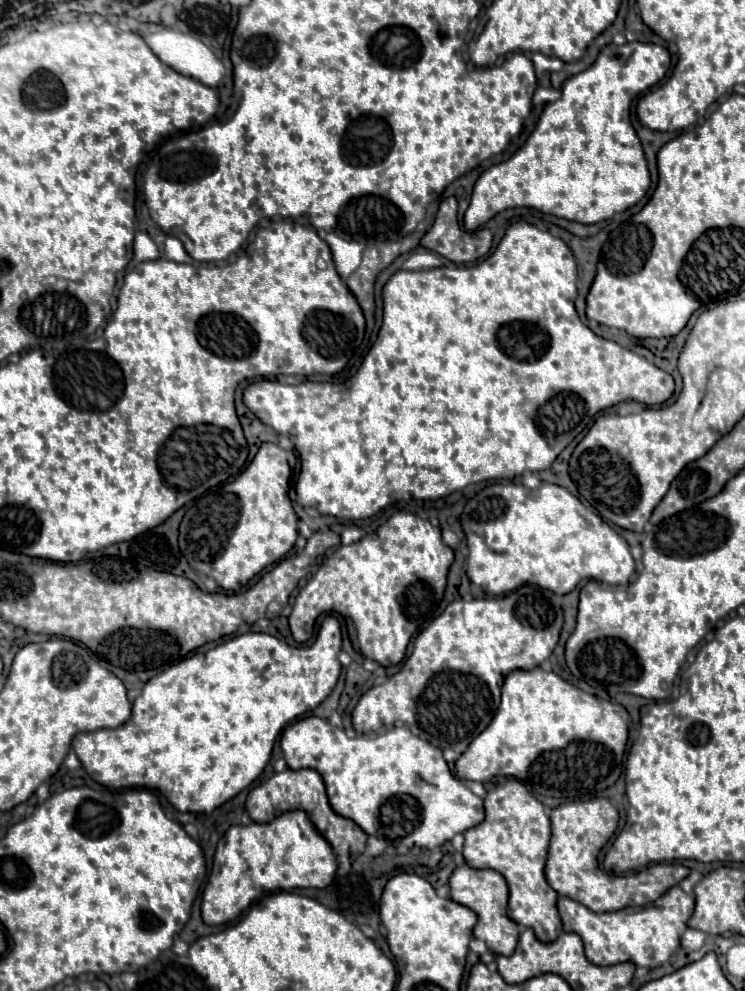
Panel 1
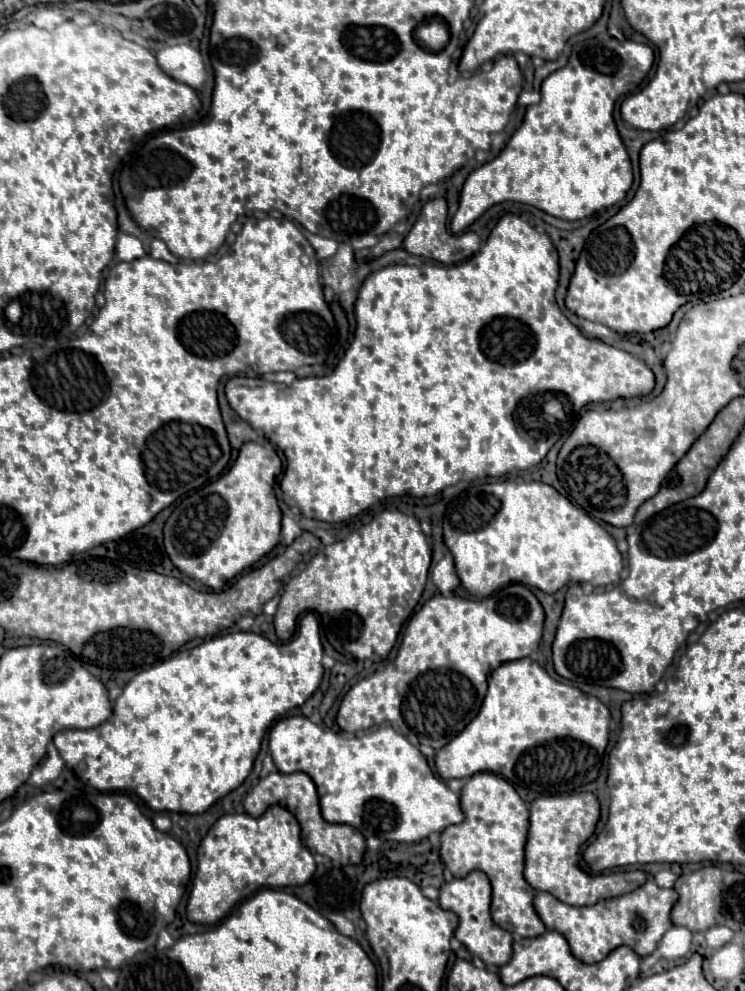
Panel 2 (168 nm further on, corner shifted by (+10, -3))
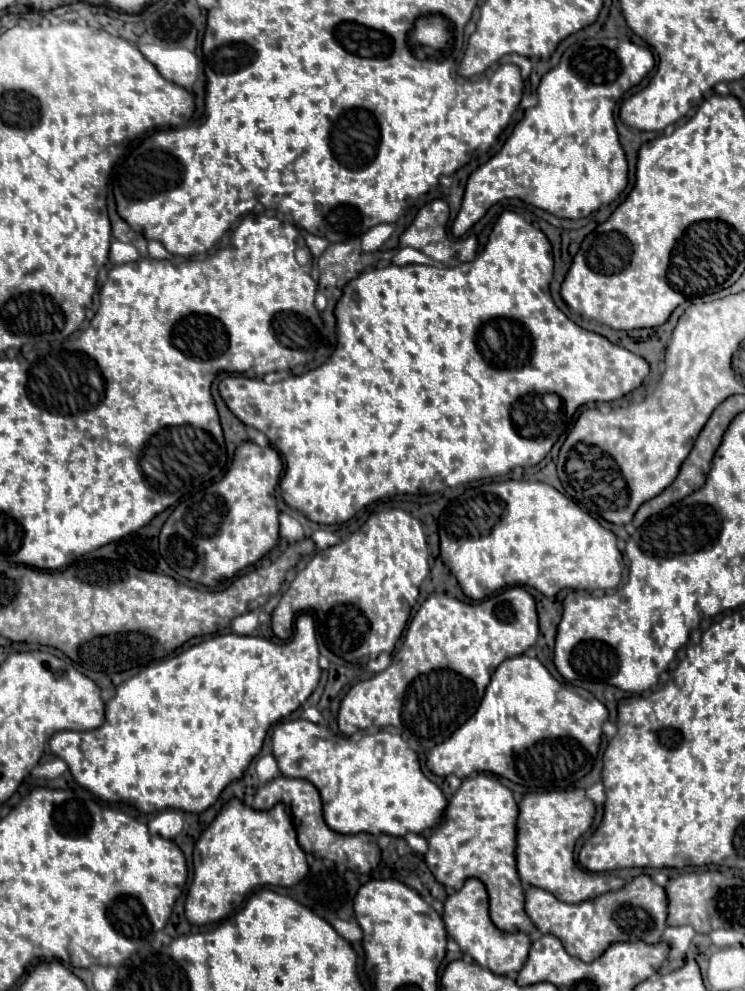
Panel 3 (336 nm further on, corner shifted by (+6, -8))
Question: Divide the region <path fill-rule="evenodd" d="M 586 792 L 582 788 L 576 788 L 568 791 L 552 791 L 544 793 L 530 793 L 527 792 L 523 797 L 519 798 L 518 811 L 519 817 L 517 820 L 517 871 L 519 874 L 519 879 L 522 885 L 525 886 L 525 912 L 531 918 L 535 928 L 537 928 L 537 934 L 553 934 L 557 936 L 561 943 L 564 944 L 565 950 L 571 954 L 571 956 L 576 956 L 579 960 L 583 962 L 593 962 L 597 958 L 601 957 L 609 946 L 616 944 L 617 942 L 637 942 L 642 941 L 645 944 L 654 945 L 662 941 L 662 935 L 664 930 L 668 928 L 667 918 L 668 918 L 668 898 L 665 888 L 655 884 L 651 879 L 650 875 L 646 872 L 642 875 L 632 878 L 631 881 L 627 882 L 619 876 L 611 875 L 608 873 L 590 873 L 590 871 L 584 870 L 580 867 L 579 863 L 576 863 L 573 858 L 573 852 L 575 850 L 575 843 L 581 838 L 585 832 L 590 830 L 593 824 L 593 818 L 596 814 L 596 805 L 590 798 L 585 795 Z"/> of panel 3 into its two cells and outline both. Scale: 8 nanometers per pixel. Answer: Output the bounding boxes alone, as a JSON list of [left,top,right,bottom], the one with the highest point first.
[[517,788,628,904],[525,872,668,962]]

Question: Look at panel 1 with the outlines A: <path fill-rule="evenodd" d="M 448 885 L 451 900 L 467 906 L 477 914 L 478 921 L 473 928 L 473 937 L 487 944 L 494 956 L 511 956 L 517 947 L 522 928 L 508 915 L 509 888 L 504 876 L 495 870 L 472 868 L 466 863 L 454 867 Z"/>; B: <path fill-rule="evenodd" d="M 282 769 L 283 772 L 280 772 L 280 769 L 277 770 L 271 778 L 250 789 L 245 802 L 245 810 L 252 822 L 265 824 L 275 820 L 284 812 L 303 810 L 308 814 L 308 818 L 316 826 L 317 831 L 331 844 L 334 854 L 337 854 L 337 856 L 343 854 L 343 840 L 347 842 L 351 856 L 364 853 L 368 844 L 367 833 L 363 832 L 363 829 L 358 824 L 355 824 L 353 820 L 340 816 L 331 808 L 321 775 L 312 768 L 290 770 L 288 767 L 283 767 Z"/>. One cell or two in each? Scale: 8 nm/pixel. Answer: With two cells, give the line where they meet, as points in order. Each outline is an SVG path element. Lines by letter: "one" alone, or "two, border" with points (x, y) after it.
A: one
B: one

